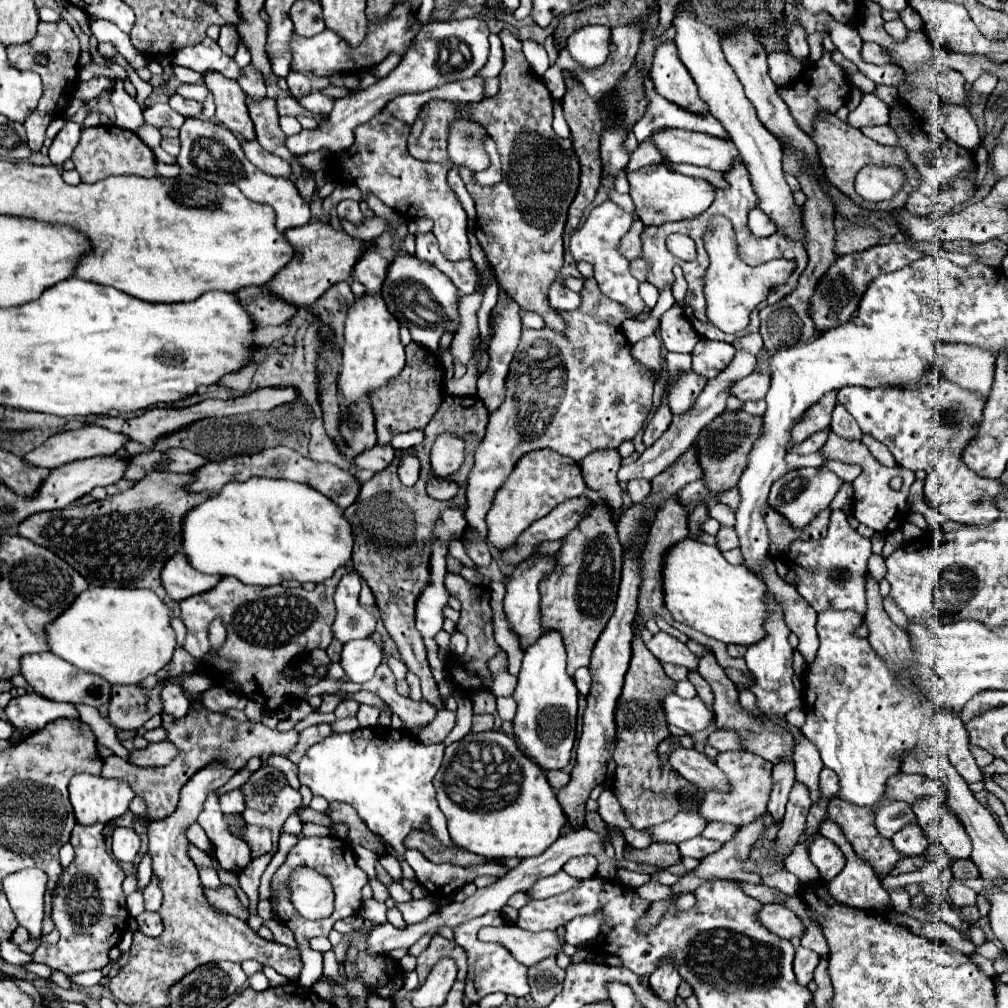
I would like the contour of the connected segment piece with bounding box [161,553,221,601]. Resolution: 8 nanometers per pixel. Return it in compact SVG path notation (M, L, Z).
M175 553L163 567L163 587L173 601L183 601L191 595L205 593L219 583L221 575L203 575L195 571L185 553Z

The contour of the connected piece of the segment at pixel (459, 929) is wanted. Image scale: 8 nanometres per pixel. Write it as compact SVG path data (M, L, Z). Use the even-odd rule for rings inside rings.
M487 913L464 922L453 929L456 943L467 951L468 973L467 983L465 983L465 995L471 1003L477 1003L479 999L483 999L485 995L495 993L495 991L503 991L503 993L515 995L515 997L525 997L529 993L527 967L523 967L521 963L515 963L515 959L509 955L509 951L503 951L503 947L499 947L495 943L483 943L477 937L481 927L498 927L500 925L503 925L503 919L499 915Z

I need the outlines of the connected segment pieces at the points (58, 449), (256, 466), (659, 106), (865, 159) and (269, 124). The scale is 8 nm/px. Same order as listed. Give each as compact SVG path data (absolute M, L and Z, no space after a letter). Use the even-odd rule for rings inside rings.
M87 425L85 429L79 429L79 431L65 431L65 433L51 435L41 447L29 451L23 457L23 463L33 465L33 467L57 469L57 467L61 467L65 463L71 463L71 461L77 461L77 459L89 459L89 457L95 457L95 455L119 453L127 441L129 439L123 433L113 433L113 431L109 431L109 429L101 427L101 425Z
M273 447L273 449L265 449L257 455L231 457L231 459L225 459L225 461L207 463L197 473L193 473L193 477L195 477L195 481L189 485L191 491L221 491L223 485L227 485L231 481L247 481L251 477L289 479L289 481L297 481L297 483L305 483L305 485L315 487L317 491L321 491L323 495L333 499L341 509L347 509L351 503L355 503L355 499L359 495L359 489L361 489L361 483L349 471L343 471L333 463L311 461L309 457L303 457L303 455L299 455L297 451L293 451L289 447Z
M645 77L645 97L649 97L649 105L645 115L633 126L633 133L639 143L648 138L654 131L661 128L682 128L689 131L701 131L701 133L711 133L715 137L725 137L729 139L727 131L723 125L711 117L709 113L691 113L661 95L657 95L655 85L649 77Z
M817 111L815 115L815 121L813 121L813 133L809 135L817 149L819 149L819 159L821 159L821 165L825 167L825 177L829 179L829 183L833 187L837 187L843 195L847 195L855 205L863 207L863 209L879 209L879 211L891 211L895 207L903 207L905 203L905 197L911 189L915 189L917 185L917 171L911 171L911 165L907 163L907 155L903 149L899 147L885 147L877 141L871 141L869 137L865 137L859 129L839 121L833 113L827 113L827 111ZM867 163L901 163L903 165L903 171L907 171L907 181L903 185L903 189L889 201L879 201L879 203L871 203L871 201L865 201L863 197L859 197L853 189L853 181L855 181L855 173L859 173L859 169L863 169Z
M251 97L245 99L247 103L247 109L249 109L249 115L251 115L251 121L255 125L255 133L257 133L257 141L261 143L261 147L265 147L267 151L271 151L273 155L289 161L292 167L292 175L290 180L296 182L300 177L304 167L301 167L295 159L295 155L291 155L287 151L287 147L283 147L283 131L279 129L279 113L277 113L277 107L275 107L275 99L269 99L269 97L263 97L259 101L253 101Z

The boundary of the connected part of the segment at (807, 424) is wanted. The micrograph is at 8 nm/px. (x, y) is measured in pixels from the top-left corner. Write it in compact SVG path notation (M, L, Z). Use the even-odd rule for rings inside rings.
M829 391L827 395L823 395L823 399L819 399L815 405L811 405L803 413L799 423L795 423L795 427L791 429L791 445L801 443L807 437L811 437L813 433L827 429L831 425L831 411L837 401L835 397L837 397L837 391Z

